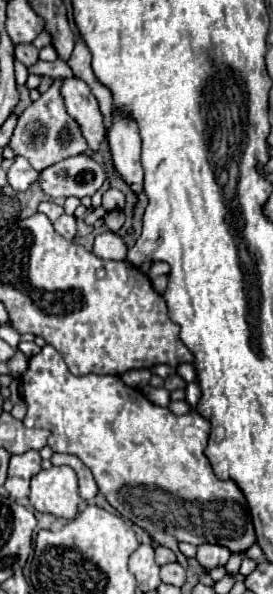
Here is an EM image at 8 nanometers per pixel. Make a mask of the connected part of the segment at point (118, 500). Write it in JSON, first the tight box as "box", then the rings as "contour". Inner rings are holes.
{"box":[20,344,256,554],"contour":[[[50,344],[28,360],[28,370],[20,382],[28,404],[24,426],[50,430],[52,434],[48,438],[48,446],[54,452],[78,456],[92,470],[100,492],[124,518],[132,520],[150,534],[166,530],[174,534],[178,542],[190,542],[194,546],[220,544],[232,554],[246,552],[256,542],[248,502],[242,490],[232,480],[218,480],[208,458],[204,456],[210,422],[206,422],[206,418],[202,418],[196,410],[176,416],[168,408],[148,402],[140,390],[128,388],[120,376],[74,376],[64,358]],[[194,510],[200,514],[196,516]]]}

